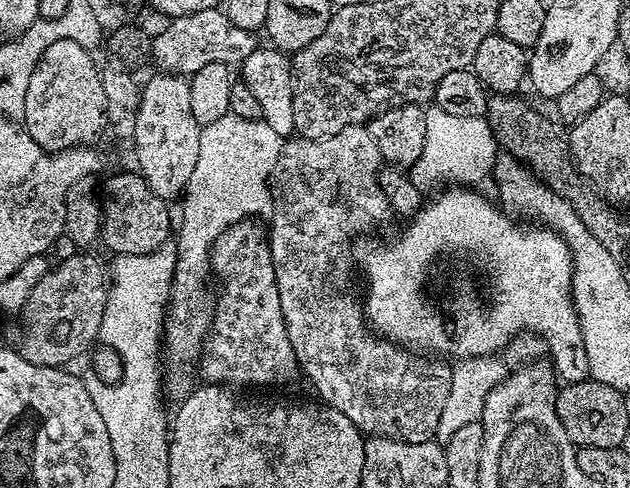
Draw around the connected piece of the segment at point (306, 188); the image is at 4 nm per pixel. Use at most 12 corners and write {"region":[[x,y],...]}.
{"region":[[365,125],[283,141],[270,255],[301,373],[363,435],[450,391],[368,329],[350,241],[392,218]]}

